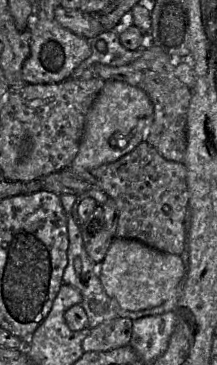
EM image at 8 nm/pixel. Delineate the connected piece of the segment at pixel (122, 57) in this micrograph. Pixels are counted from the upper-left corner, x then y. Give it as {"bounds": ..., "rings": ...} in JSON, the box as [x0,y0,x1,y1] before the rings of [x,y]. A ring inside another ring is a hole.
{"bounds":[72,28,148,79],"rings":[[[117,28],[106,29],[95,38],[88,40],[91,47],[91,54],[74,69],[72,72],[72,78],[74,79],[81,76],[82,73],[94,63],[102,63],[111,66],[122,66],[131,63],[140,58],[145,48],[148,46],[147,44],[136,50],[129,50],[123,47]],[[99,40],[104,40],[106,43],[107,49],[104,53],[99,52],[97,49],[97,42]]]}

